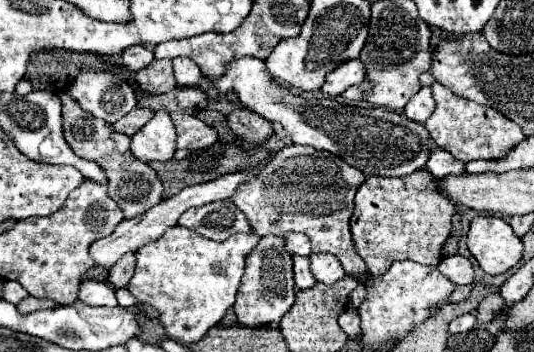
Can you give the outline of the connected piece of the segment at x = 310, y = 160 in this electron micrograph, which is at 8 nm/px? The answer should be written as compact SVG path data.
M303 145L283 147L271 163L247 183L243 183L231 201L247 215L257 235L285 235L287 231L305 233L315 253L333 253L347 275L369 273L365 261L355 251L349 219L353 215L353 197L365 175L343 159Z

